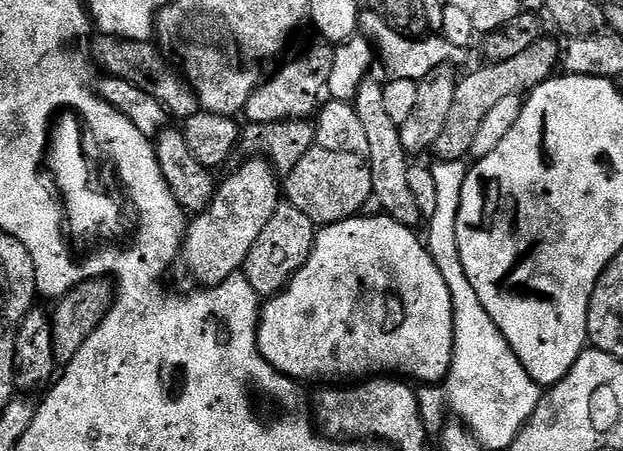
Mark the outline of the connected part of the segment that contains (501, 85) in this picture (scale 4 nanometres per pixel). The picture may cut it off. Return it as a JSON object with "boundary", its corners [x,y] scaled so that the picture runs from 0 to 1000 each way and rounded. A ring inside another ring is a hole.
{"boundary":[[[862,84],[844,109],[838,109],[831,126],[819,126],[804,140],[785,137],[783,149],[770,149],[766,157],[754,160],[746,175],[743,169],[732,188],[722,268],[716,268],[716,286],[709,286],[700,315],[698,350],[716,357],[750,355],[758,341],[767,284],[774,279],[774,266],[787,253],[787,242],[793,242],[793,233],[799,233],[799,224],[812,215],[846,213],[864,188],[888,173],[899,149],[900,120],[900,98],[892,98],[886,86]]]}

